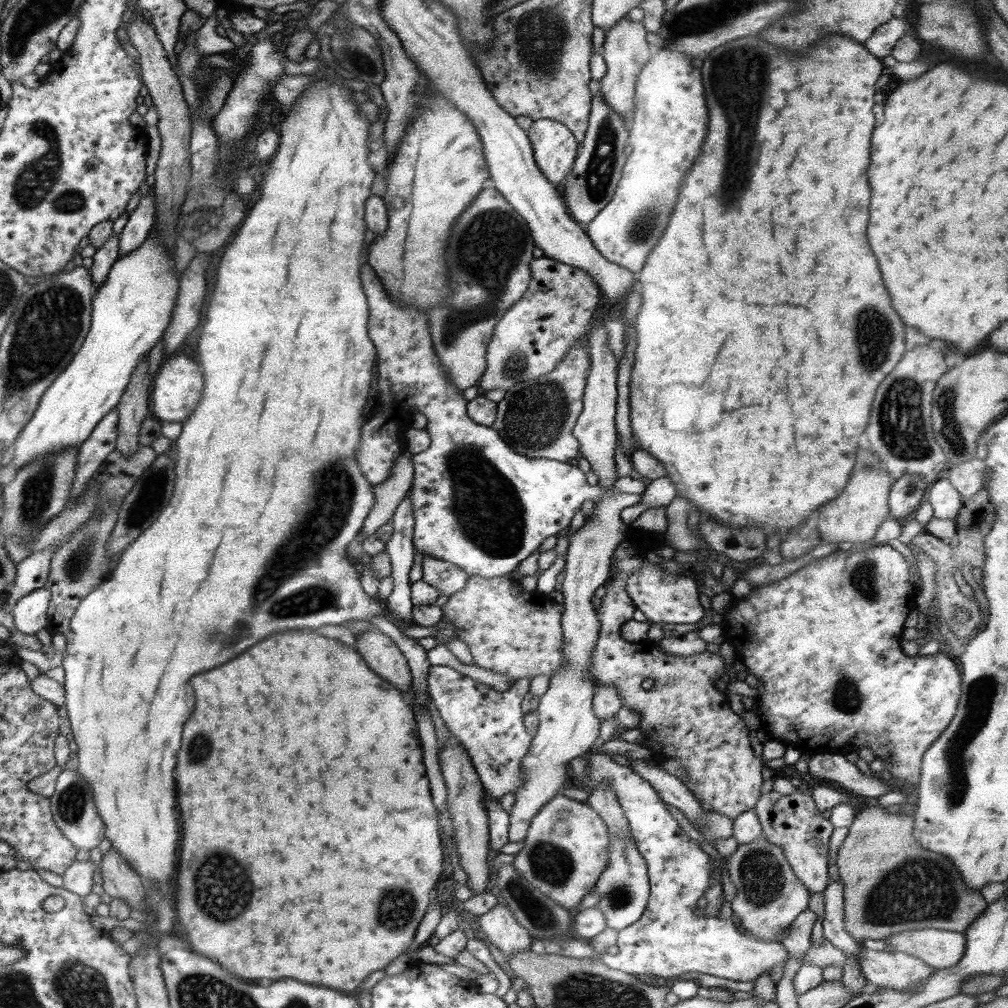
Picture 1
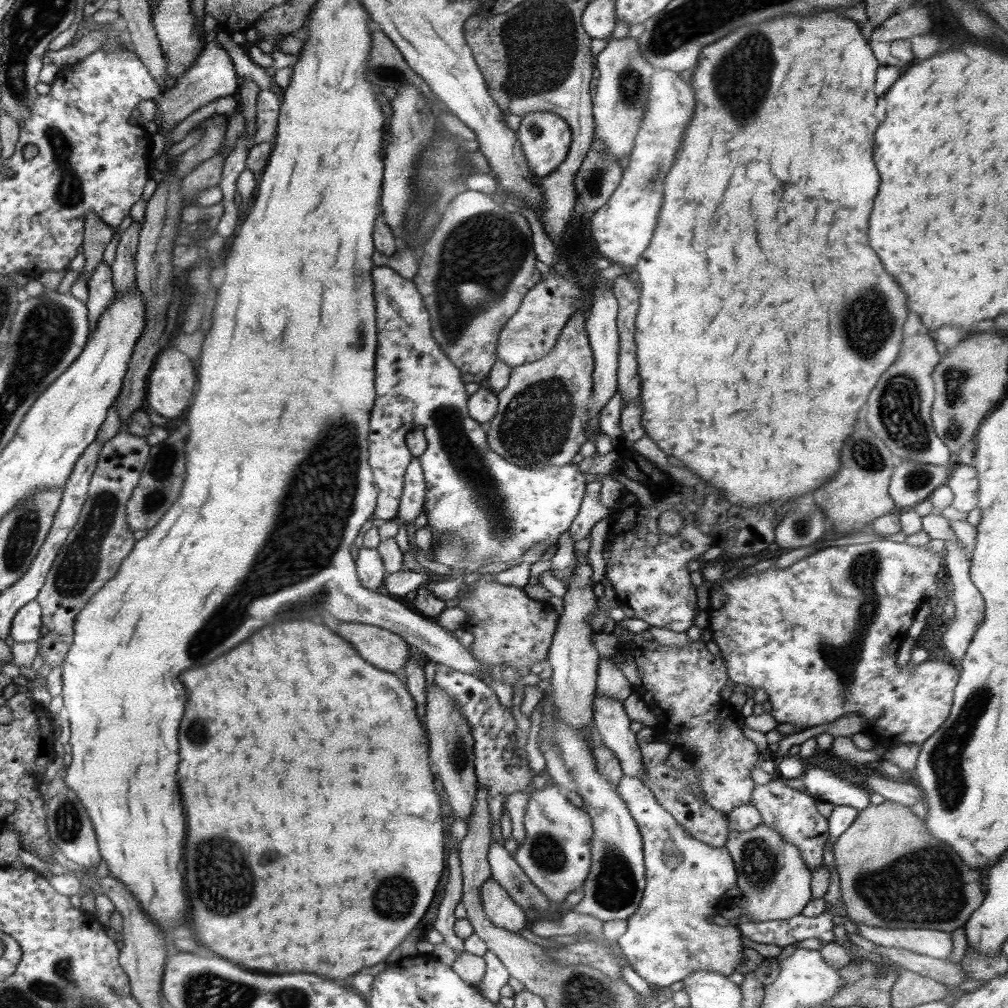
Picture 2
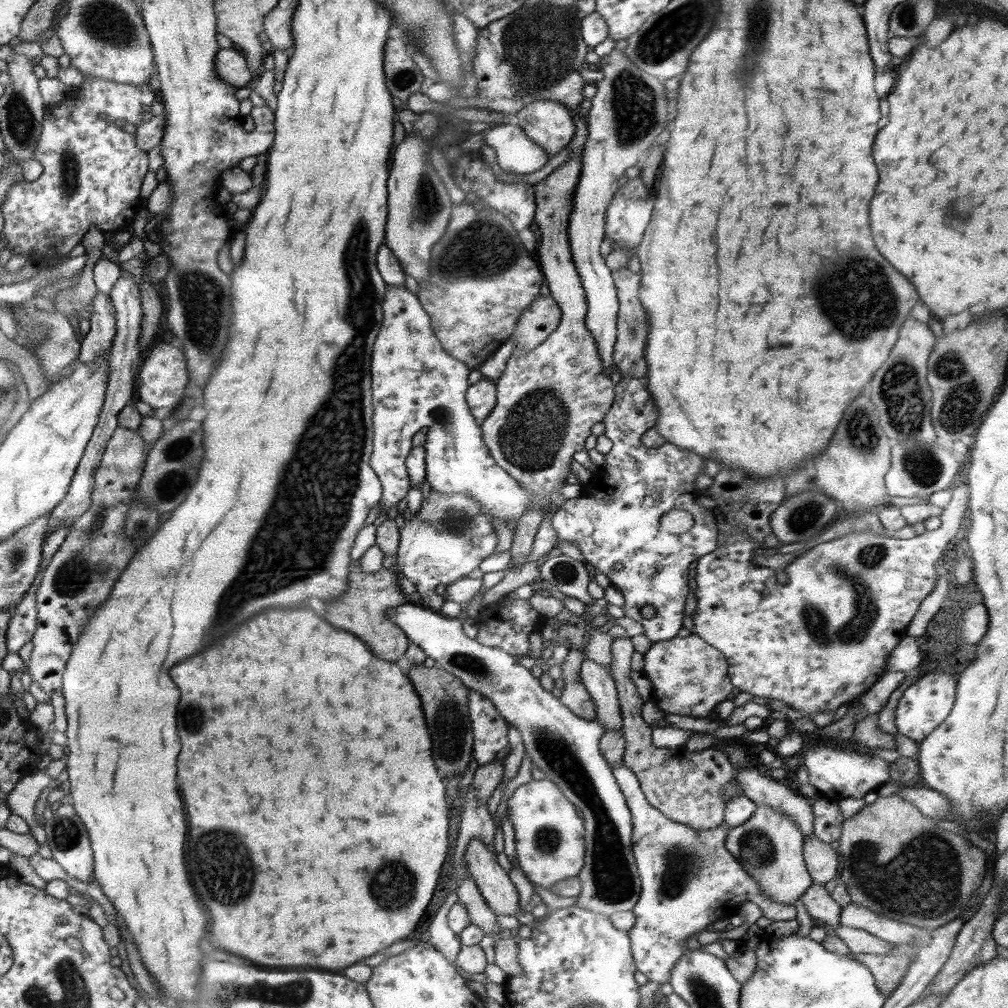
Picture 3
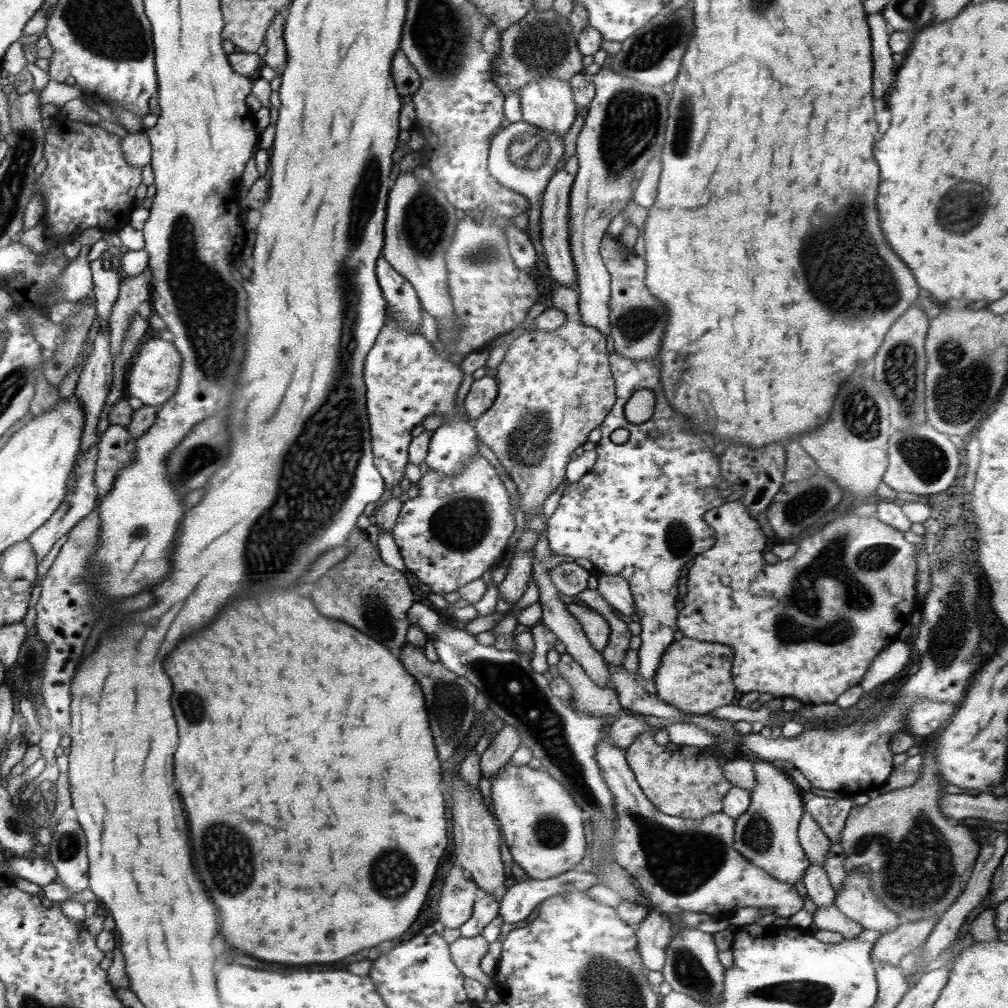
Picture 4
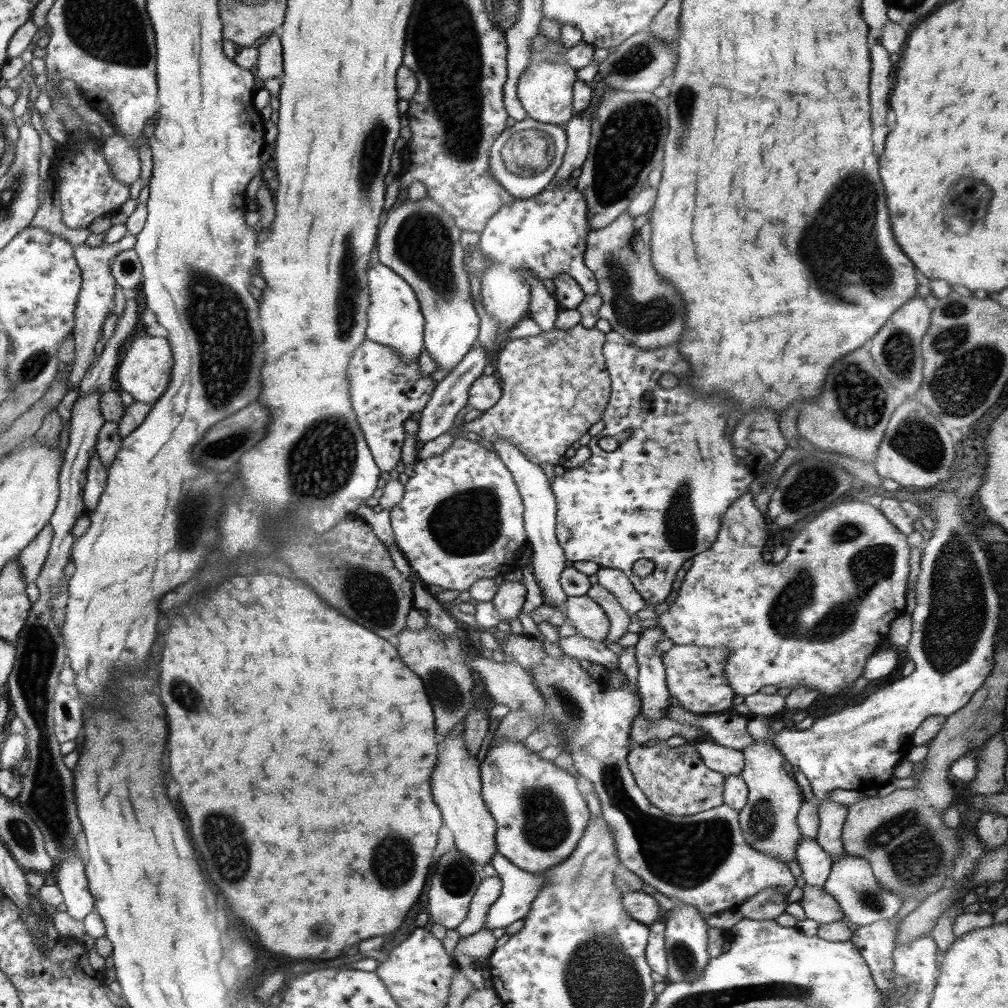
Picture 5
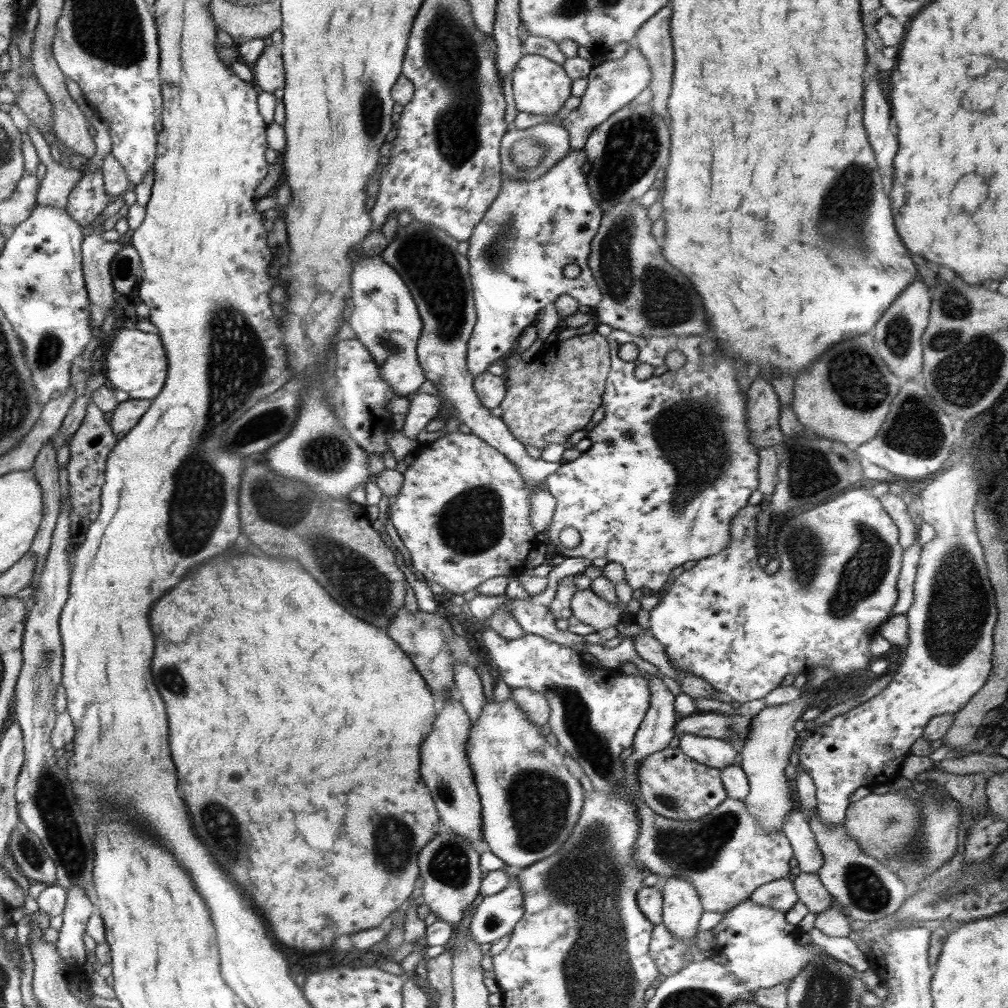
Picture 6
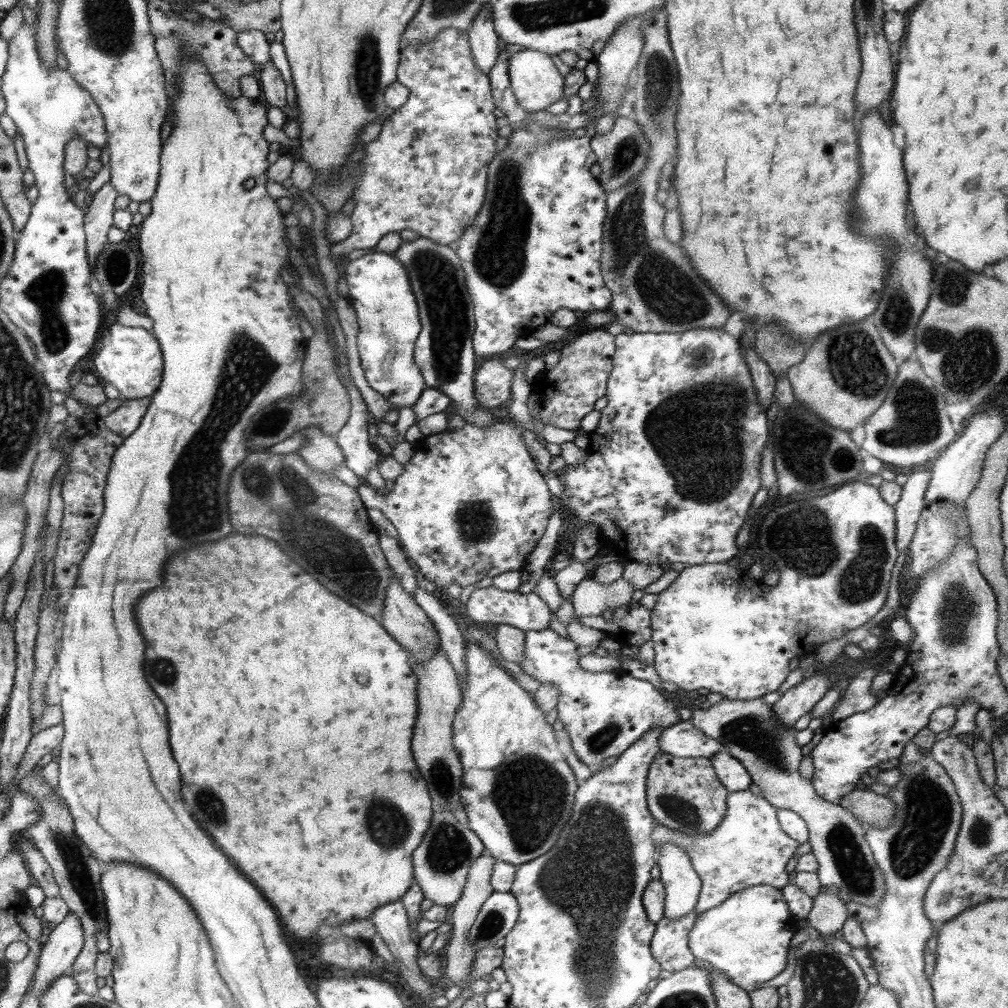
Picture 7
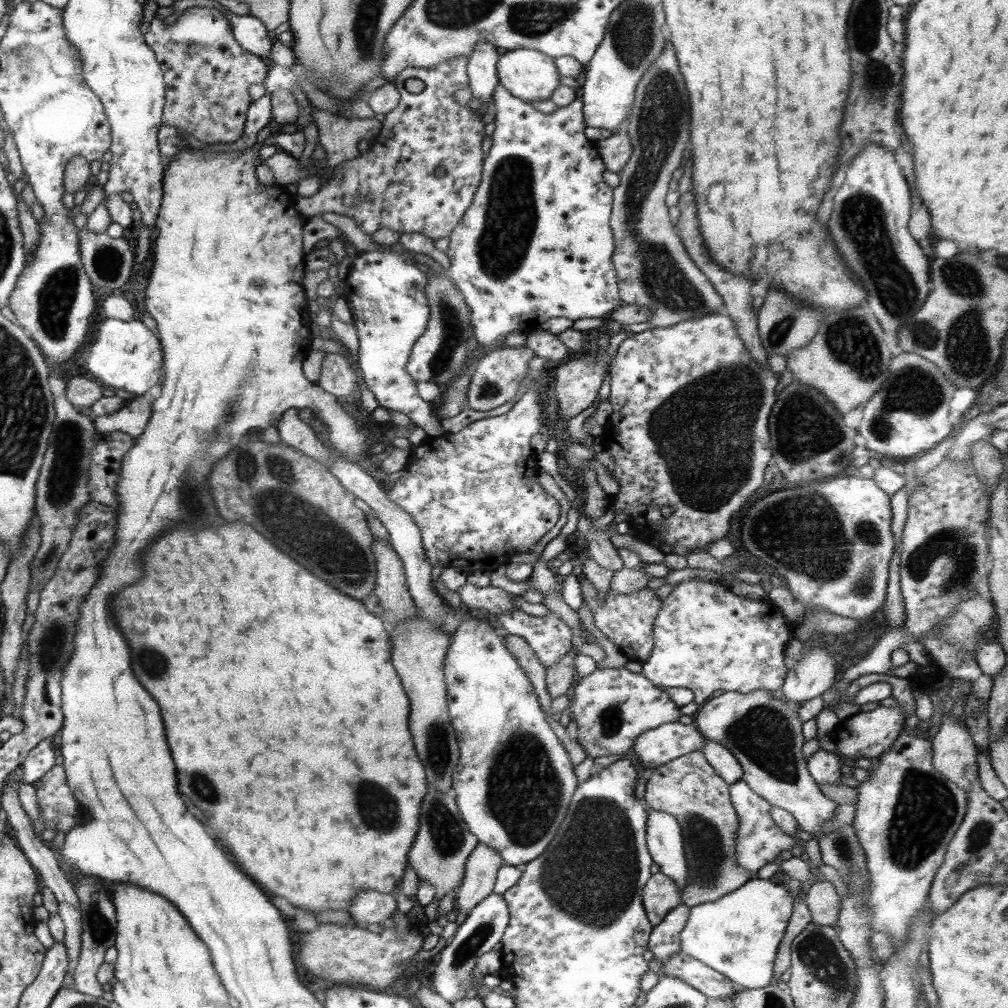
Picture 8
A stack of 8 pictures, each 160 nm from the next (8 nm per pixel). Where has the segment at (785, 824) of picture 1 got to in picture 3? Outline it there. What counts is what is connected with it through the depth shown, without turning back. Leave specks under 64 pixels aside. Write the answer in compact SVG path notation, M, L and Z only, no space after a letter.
M748 767L736 770L736 778L746 795L758 805L768 805L788 815L798 826L800 833L808 837L814 833L814 812L808 798L794 793L789 787L766 777L755 768Z

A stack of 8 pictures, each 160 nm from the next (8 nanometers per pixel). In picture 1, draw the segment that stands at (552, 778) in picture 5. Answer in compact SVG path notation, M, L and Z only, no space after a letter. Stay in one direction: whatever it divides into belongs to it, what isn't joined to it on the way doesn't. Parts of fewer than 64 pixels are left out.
M561 793L551 798L530 821L524 848L515 854L513 866L524 880L565 909L576 908L586 894L594 891L596 881L609 861L610 835L606 824L587 803L577 802Z

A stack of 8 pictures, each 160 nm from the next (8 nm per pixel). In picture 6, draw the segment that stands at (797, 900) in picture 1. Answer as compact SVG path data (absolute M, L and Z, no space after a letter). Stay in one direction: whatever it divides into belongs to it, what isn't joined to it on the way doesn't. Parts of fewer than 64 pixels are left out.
M805 690L800 697L788 704L777 704L760 710L753 716L747 740L739 748L739 763L750 786L745 798L746 807L750 816L754 817L754 821L762 826L766 833L782 832L786 815L796 807L791 783L786 780L785 768L790 764L790 754L799 735L794 731L794 724L814 699L814 694Z

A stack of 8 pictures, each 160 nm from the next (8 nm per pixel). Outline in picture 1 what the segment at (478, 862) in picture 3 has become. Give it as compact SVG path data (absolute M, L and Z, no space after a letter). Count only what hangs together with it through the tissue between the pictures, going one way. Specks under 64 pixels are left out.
M498 903L478 917L479 926L492 943L506 957L531 949L533 938L513 917L507 905Z

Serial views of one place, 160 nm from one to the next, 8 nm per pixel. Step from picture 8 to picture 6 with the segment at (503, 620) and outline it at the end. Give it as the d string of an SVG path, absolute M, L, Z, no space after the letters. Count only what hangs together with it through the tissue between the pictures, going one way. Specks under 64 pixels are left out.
M485 626L485 630L482 633L482 644L488 650L488 654L490 658L494 660L497 668L501 670L501 676L504 679L506 684L513 688L528 688L533 690L534 692L539 692L541 696L548 701L550 705L550 716L548 722L550 724L551 733L556 736L559 747L562 751L570 754L578 764L584 769L585 774L590 778L592 786L598 792L601 792L604 796L612 796L613 792L615 792L615 788L621 784L621 780L625 777L625 762L620 759L620 754L626 750L626 748L632 747L635 739L636 731L642 722L642 719L646 716L646 711L650 706L650 691L649 691L649 677L641 674L641 675L633 675L633 674L624 674L620 672L619 669L610 669L606 667L595 667L594 665L588 664L575 650L571 648L566 648L561 644L556 644L554 642L550 642L545 638L538 636L537 634L528 634L525 633L522 638L515 639L505 639L502 638L497 632L494 632L490 627Z

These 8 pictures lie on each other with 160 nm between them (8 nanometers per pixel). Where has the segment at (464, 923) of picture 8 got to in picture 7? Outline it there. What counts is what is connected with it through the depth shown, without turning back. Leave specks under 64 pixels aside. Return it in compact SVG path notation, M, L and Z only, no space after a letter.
M496 892L484 901L468 934L475 951L501 944L519 917L519 902L509 892Z

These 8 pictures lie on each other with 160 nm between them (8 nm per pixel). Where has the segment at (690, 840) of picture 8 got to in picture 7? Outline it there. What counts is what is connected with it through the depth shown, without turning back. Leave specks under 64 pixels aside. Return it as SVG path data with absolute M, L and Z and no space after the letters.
M663 753L652 759L646 781L647 807L653 819L684 836L708 836L726 816L729 792L718 780L710 758L678 758Z

